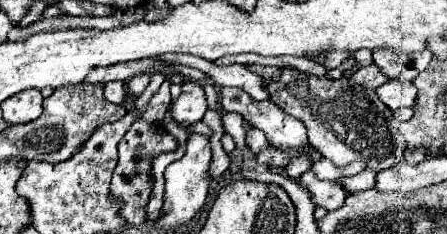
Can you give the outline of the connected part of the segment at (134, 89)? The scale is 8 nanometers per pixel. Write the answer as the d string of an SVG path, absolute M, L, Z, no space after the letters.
M138 74L138 76L134 76L134 78L128 82L128 86L126 86L126 92L128 92L128 96L132 96L132 98L140 96L140 94L144 92L144 88L148 86L148 82L150 82L150 76L152 76L152 74Z

